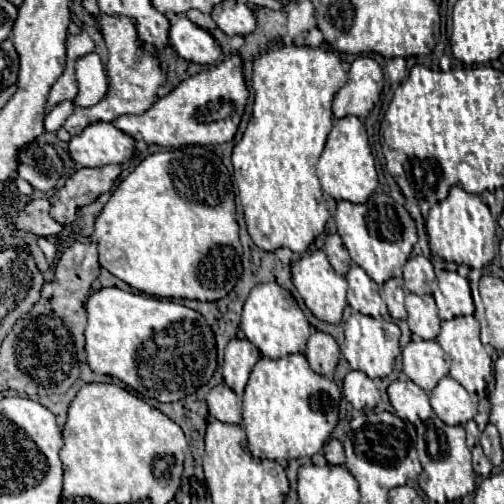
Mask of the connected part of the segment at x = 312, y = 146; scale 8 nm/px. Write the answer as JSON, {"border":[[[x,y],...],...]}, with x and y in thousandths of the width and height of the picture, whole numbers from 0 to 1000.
{"border":[[[540,87],[520,111],[504,119],[504,222],[480,278],[464,290],[460,329],[492,464],[516,496],[544,500],[552,492],[575,492],[587,504],[603,504],[643,460],[655,425],[647,417],[647,397],[627,349],[627,321],[643,298],[647,270],[659,258],[659,198],[679,167],[687,167],[687,159],[690,151],[675,115],[663,103],[639,95],[548,95],[548,87]]]}

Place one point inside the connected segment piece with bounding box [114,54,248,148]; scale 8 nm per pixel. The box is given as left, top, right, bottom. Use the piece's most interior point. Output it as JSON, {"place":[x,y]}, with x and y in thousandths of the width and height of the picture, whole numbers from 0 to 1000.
{"place":[409,216]}

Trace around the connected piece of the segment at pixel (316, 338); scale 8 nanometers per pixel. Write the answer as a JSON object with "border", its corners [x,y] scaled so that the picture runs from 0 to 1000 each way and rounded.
{"border":[[[623,659],[611,671],[611,690],[607,690],[607,710],[615,730],[647,750],[659,750],[671,710],[675,710],[675,692],[667,675],[655,663],[643,659]]]}

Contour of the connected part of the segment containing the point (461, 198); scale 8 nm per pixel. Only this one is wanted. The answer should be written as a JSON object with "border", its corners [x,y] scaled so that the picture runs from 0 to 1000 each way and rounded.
{"border":[[[901,369],[885,397],[869,401],[853,413],[853,429],[845,437],[853,496],[881,512],[885,520],[921,524],[933,532],[960,532],[980,512],[980,472],[984,472],[984,437],[976,433],[968,409],[952,397],[952,389],[921,381],[913,369]]]}

